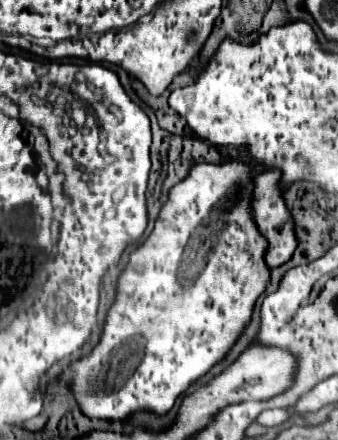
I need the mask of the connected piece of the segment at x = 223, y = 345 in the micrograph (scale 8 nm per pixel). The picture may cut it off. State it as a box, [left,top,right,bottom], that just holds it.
[64,161,270,419]

